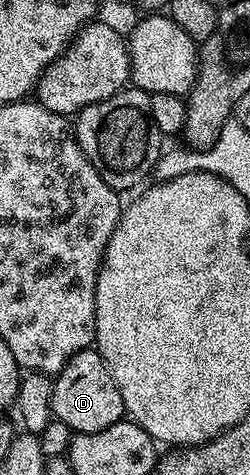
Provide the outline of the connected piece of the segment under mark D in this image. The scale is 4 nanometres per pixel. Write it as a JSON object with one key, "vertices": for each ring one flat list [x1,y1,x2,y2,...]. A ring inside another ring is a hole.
{"vertices":[[94,348,76,352,62,371,55,375,50,406,55,419,65,422,73,433,79,435,108,429,125,415,121,391,105,360]]}

